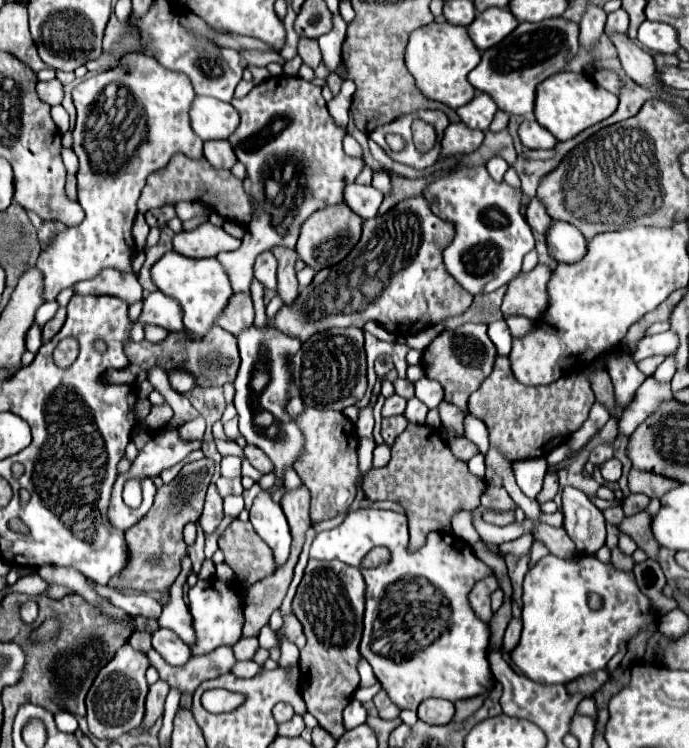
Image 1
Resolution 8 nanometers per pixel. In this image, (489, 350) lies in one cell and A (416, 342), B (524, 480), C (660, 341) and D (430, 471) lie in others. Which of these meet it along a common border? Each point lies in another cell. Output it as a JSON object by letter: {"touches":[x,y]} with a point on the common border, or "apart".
{"A":{"touches":[433,339]},"B":"apart","C":"apart","D":"apart"}

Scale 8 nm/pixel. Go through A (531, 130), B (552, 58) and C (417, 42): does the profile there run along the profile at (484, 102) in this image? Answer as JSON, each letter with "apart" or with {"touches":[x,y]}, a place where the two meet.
{"A":"apart","B":{"touches":[490,97]},"C":{"touches":[468,102]}}

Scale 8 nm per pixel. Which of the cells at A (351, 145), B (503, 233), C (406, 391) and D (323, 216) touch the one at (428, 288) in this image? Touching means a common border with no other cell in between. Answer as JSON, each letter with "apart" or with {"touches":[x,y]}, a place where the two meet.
{"A":"apart","B":{"touches":[446,246]},"C":"apart","D":{"touches":[349,253]}}

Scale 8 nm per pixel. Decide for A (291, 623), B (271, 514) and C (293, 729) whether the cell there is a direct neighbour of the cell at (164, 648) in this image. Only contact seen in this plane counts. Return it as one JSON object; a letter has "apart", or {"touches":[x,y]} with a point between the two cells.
{"A":"apart","B":"apart","C":"apart"}

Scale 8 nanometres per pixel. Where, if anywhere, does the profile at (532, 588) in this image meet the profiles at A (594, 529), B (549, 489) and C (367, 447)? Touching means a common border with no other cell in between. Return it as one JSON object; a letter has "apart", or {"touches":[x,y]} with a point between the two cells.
{"A":{"touches":[587,553]},"B":"apart","C":"apart"}

